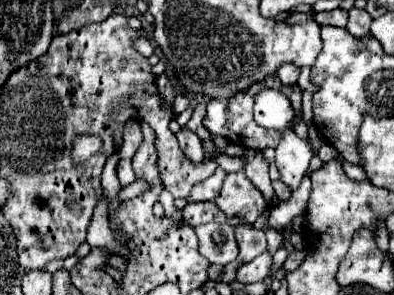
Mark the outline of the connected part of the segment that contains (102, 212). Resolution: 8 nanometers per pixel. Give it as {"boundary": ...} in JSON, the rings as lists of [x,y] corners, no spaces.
{"boundary":[[[104,197],[100,201],[100,205],[96,205],[92,223],[88,225],[88,237],[86,237],[86,241],[92,247],[108,247],[108,249],[112,249],[118,255],[128,255],[128,249],[122,249],[112,239],[112,231],[108,227],[108,205],[106,205]]]}

